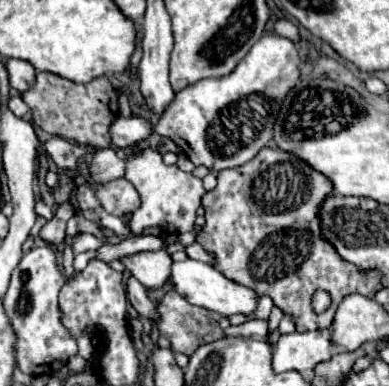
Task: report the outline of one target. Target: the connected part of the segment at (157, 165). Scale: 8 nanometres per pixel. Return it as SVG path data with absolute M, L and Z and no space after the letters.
M152 147L140 151L140 155L134 155L126 161L126 179L136 187L142 201L140 207L130 217L130 229L134 235L140 235L142 229L152 225L158 225L172 233L192 231L196 221L196 211L206 193L202 179L194 177L192 173L184 173L176 165L172 167L166 165L162 161L162 155Z

